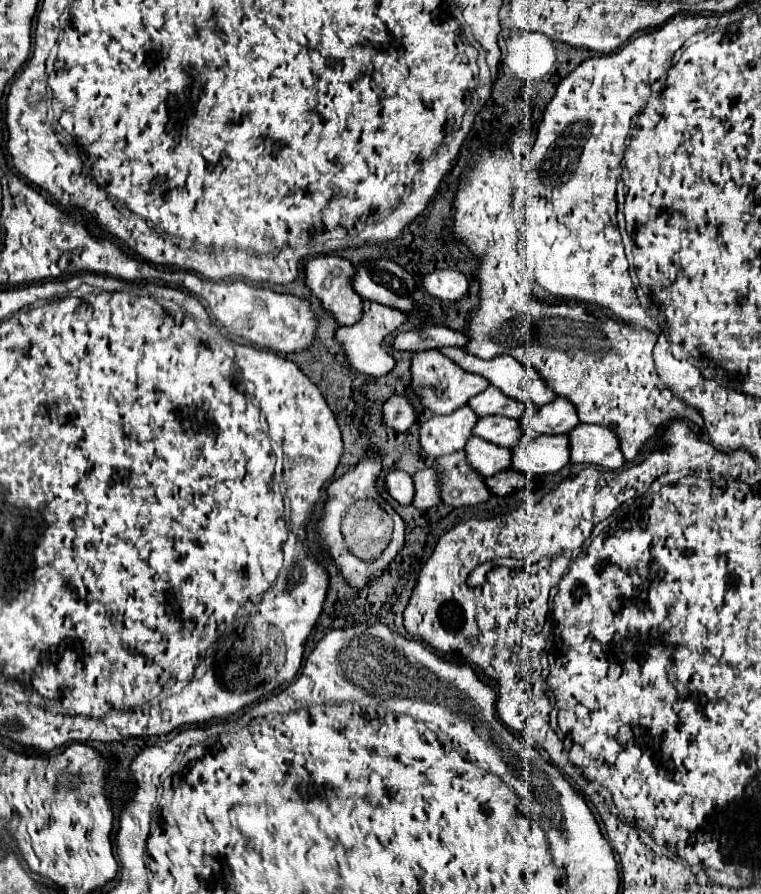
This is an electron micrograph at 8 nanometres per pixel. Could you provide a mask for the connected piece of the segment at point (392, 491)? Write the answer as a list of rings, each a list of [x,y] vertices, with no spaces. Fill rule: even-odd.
[[[389,471],[385,477],[385,491],[401,505],[411,505],[413,501],[413,479],[405,471]]]

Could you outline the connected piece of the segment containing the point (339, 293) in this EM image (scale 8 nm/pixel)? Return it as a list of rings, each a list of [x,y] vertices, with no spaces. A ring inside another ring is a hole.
[[[313,257],[305,263],[305,285],[313,297],[317,297],[325,311],[339,325],[353,325],[361,317],[361,297],[353,293],[349,285],[349,277],[353,275],[353,265],[341,257]]]

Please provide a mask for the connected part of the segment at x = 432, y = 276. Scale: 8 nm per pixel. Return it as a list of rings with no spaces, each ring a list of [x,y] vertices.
[[[441,269],[425,275],[421,285],[433,299],[441,299],[441,301],[457,301],[469,289],[467,277],[451,269]]]

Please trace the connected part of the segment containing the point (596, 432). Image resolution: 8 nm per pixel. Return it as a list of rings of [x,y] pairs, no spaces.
[[[577,425],[569,431],[571,463],[589,463],[605,469],[621,469],[625,459],[621,457],[617,437],[601,425]]]

